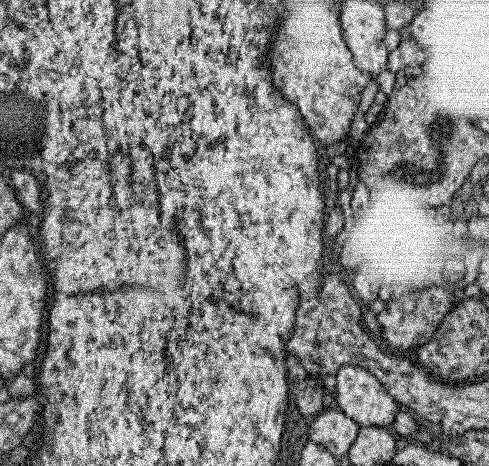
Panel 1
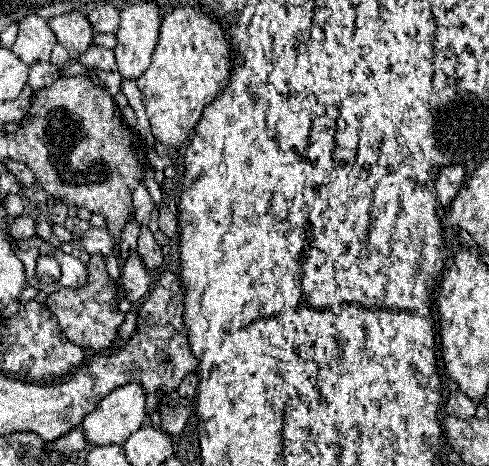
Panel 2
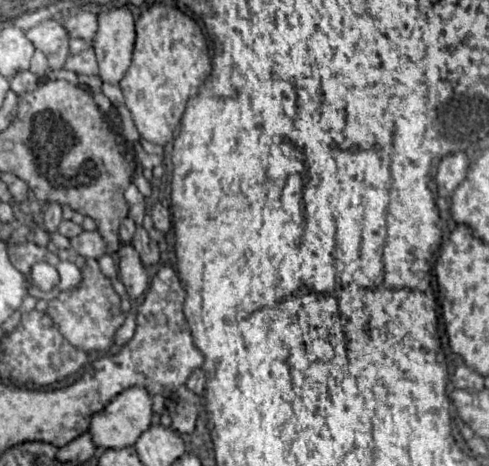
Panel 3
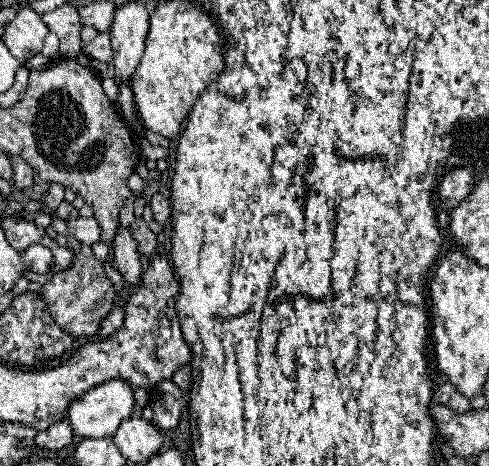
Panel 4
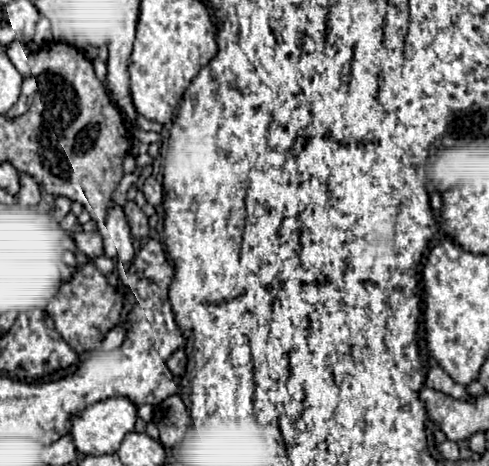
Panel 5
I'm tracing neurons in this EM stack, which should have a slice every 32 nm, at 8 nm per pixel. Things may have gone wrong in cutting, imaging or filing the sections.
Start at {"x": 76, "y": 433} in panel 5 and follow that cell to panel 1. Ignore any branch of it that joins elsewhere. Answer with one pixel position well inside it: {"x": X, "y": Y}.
{"x": 361, "y": 396}

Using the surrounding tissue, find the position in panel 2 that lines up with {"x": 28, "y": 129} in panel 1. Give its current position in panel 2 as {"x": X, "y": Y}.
{"x": 446, "y": 128}

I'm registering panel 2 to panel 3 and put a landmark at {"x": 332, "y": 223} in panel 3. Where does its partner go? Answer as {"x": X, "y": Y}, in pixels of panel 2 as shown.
{"x": 337, "y": 239}

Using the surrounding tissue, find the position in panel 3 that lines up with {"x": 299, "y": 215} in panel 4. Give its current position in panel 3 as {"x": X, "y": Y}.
{"x": 298, "y": 211}

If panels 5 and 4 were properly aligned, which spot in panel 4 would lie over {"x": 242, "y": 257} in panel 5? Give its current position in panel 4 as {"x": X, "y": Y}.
{"x": 249, "y": 272}

